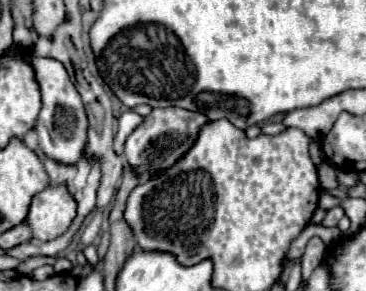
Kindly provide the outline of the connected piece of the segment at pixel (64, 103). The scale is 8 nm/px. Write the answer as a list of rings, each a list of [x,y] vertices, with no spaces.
[[[33,52],[23,54],[23,58],[33,66],[35,80],[39,84],[43,100],[43,122],[35,124],[35,132],[39,134],[39,148],[57,162],[77,164],[83,158],[83,148],[87,144],[87,114],[79,92],[69,80],[65,66],[55,58],[35,56]]]

